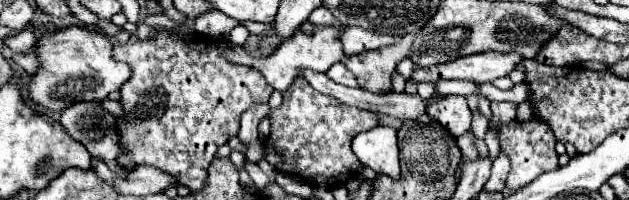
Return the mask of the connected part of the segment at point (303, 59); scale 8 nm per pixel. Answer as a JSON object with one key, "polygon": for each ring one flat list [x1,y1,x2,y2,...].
{"polygon":[[316,26,312,34,304,34,302,30,298,30,290,40,282,42,274,50,274,54,270,54,268,58,252,58,252,56,248,56,248,62,244,62,244,64,258,68,274,90,284,92,294,82,294,78,300,76,302,70,326,72,332,64,336,64,336,62,340,62,344,58,342,44,340,44,338,36,340,36,340,28,334,28,334,26]]}

